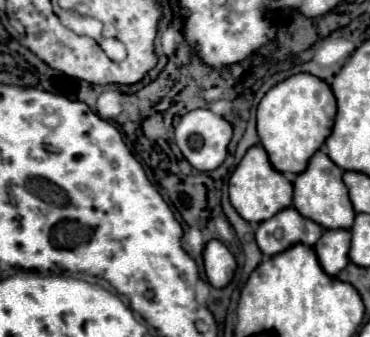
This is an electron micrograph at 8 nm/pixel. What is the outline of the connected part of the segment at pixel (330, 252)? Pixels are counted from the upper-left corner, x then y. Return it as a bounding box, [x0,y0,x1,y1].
[314,230,350,276]

